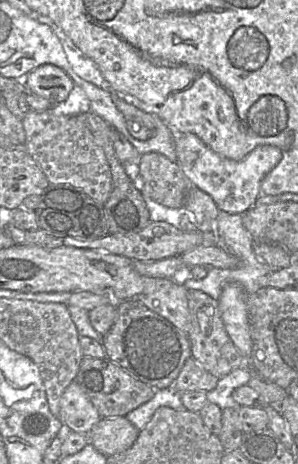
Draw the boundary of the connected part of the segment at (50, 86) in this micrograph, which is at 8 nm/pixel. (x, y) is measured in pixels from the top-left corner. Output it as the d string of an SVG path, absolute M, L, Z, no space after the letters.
M43 64L29 72L24 82L36 95L57 104L67 99L74 87L70 76L53 64Z

